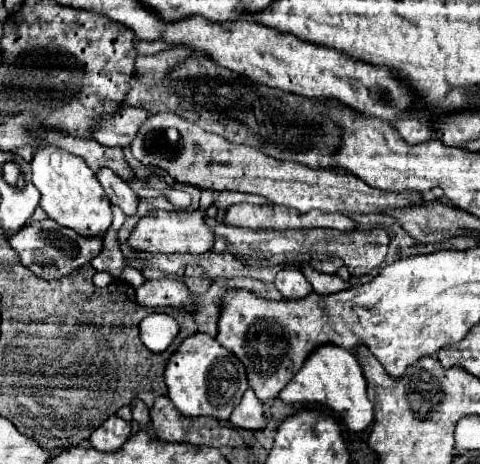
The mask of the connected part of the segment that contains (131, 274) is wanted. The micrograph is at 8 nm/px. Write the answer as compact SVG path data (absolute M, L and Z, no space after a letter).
M129 266L124 267L121 278L125 282L129 282L131 286L141 286L146 281L141 271Z

